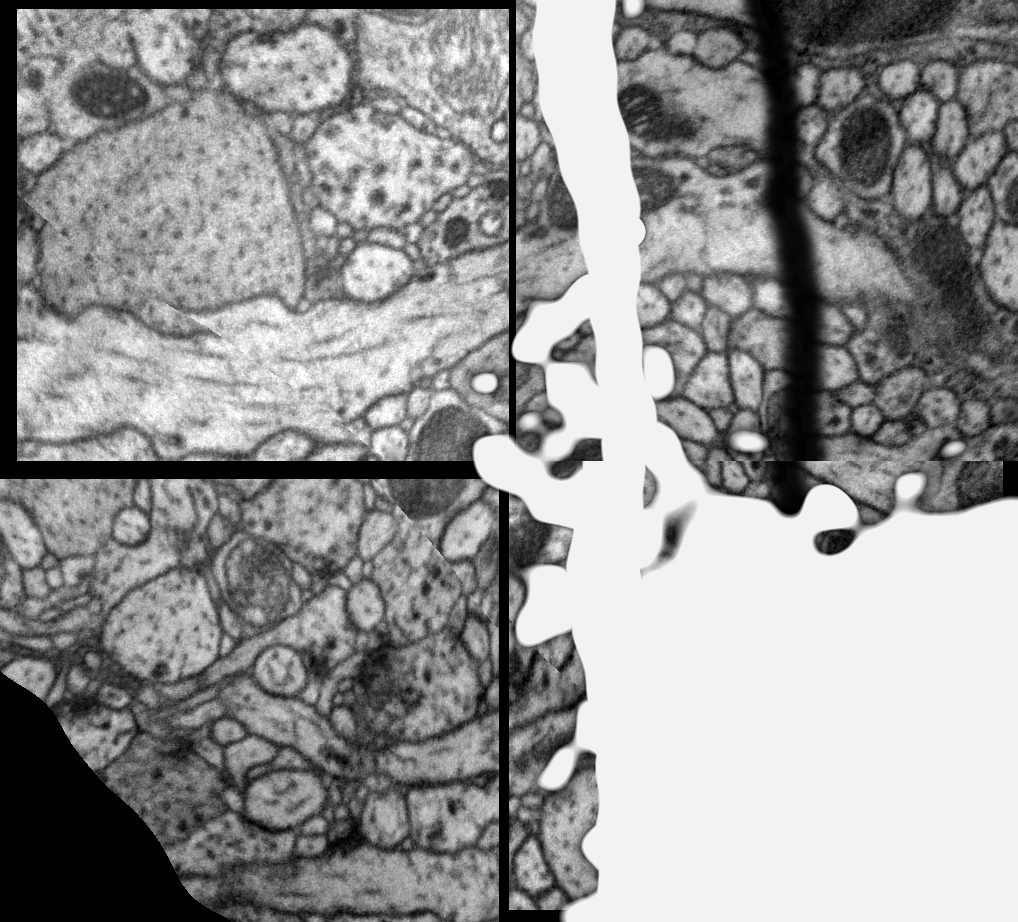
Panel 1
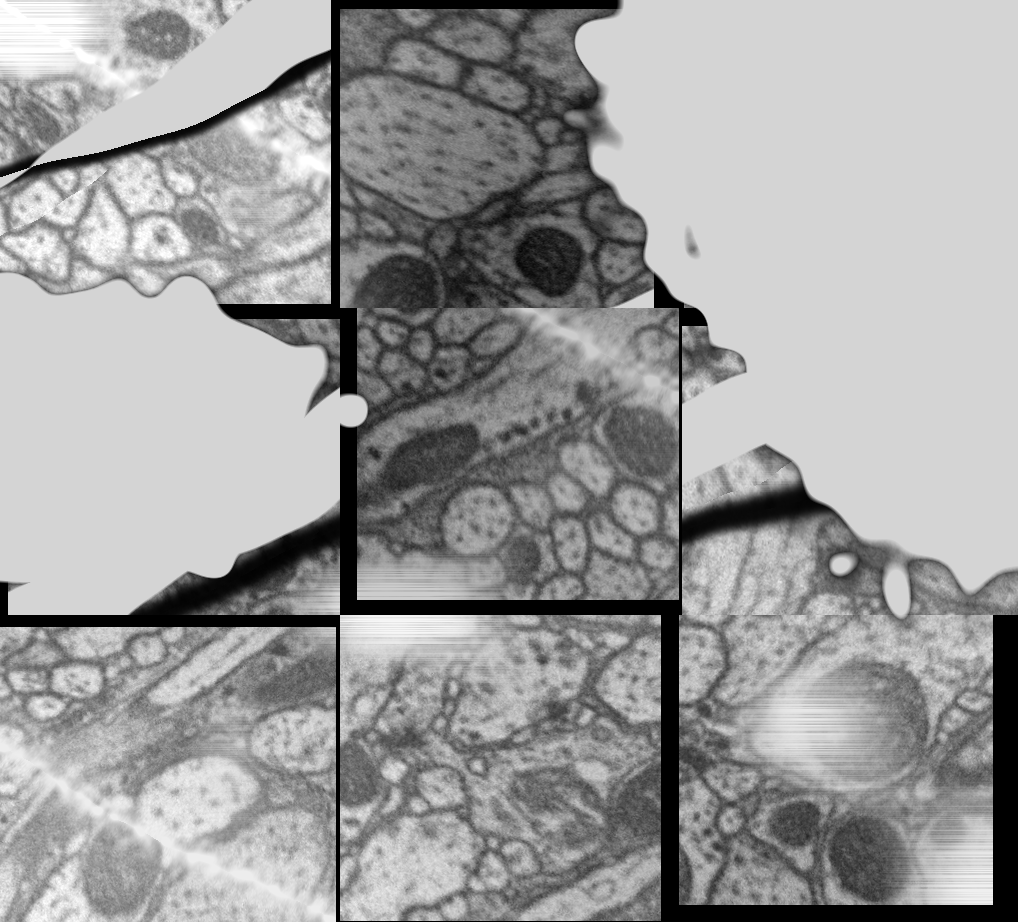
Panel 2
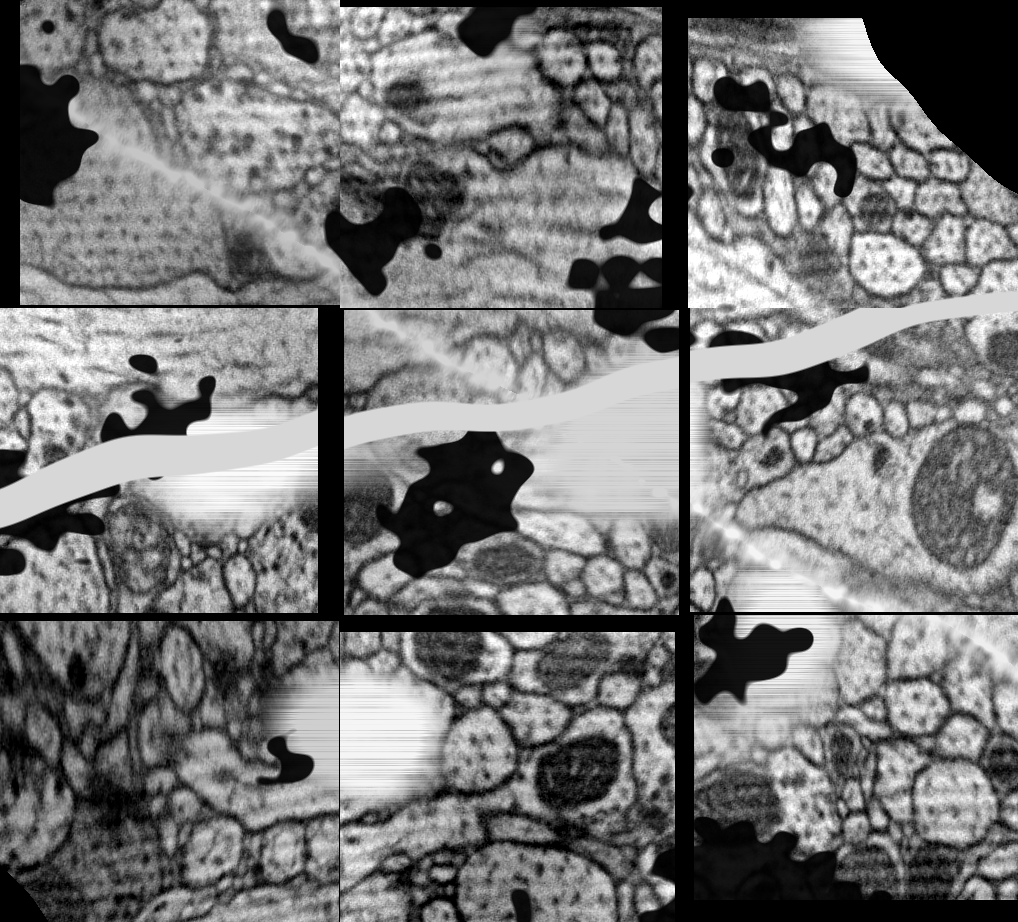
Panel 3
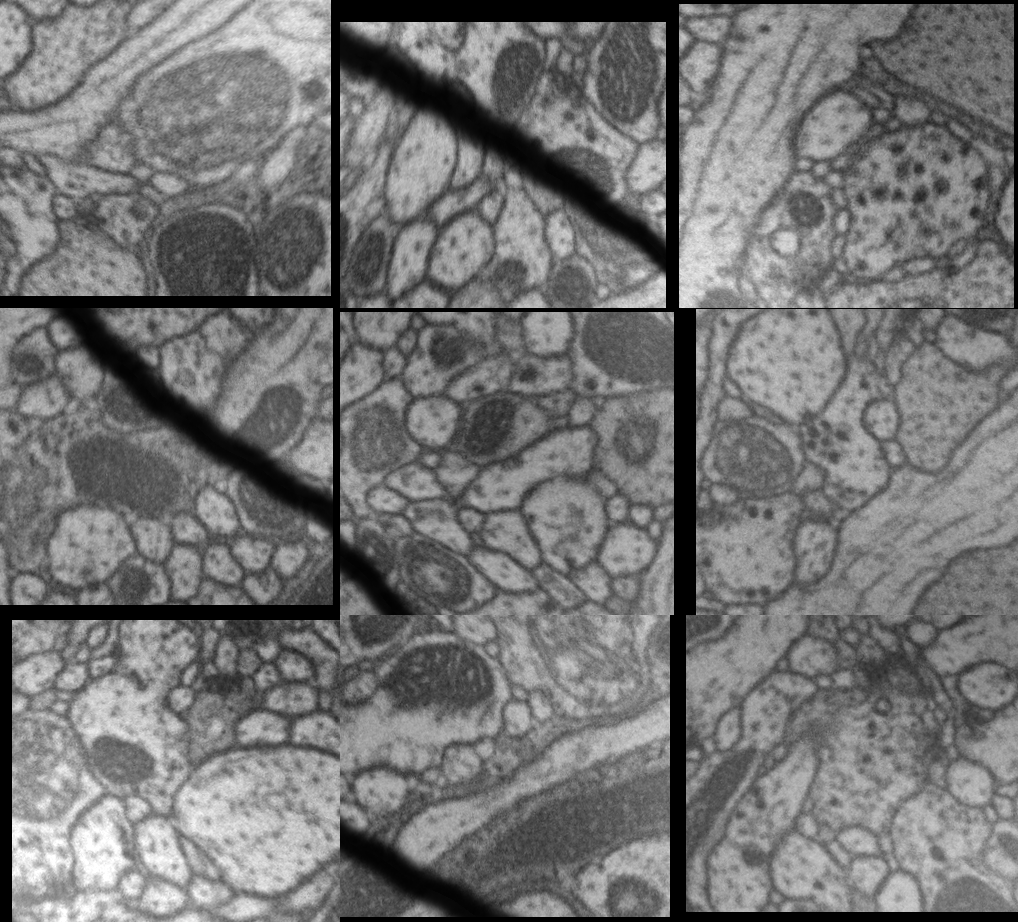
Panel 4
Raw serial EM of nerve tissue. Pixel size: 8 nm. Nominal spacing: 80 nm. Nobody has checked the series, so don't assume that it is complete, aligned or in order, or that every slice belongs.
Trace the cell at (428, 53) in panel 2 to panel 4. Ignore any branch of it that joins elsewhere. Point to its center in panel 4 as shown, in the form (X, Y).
(261, 727)

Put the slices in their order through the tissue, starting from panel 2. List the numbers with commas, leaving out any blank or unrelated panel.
2, 3, 1, 4

